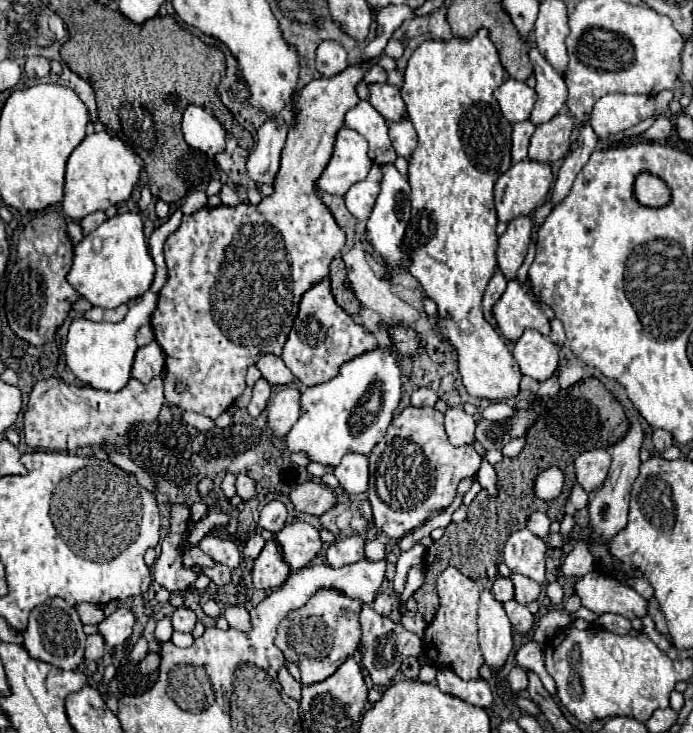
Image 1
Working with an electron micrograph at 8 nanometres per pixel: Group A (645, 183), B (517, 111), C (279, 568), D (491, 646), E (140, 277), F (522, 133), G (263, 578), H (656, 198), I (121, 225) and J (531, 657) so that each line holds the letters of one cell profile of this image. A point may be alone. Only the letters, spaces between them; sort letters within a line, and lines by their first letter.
A H
B
C G
D
E I
F
J

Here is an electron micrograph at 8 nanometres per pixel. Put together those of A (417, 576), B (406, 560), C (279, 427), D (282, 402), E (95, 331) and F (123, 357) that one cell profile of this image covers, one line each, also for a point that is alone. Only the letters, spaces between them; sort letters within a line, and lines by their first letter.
A
B
C D
E F

